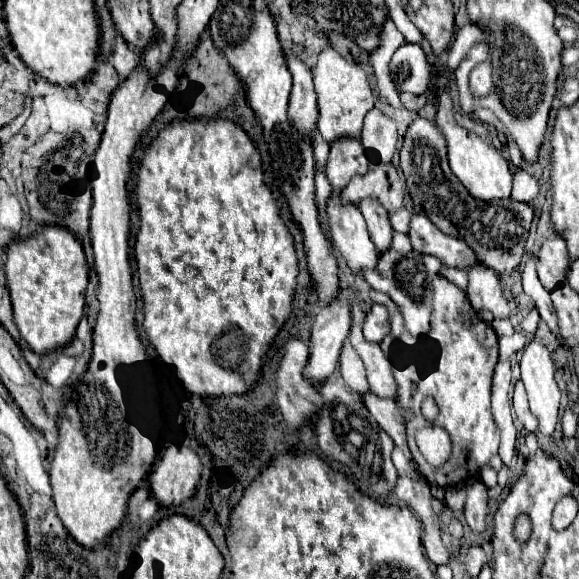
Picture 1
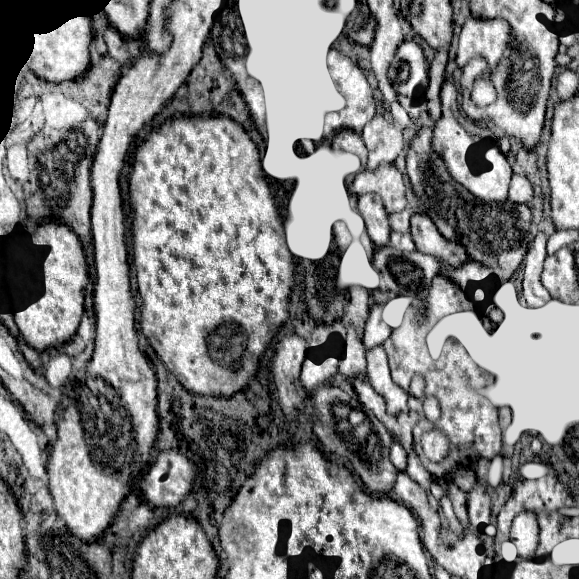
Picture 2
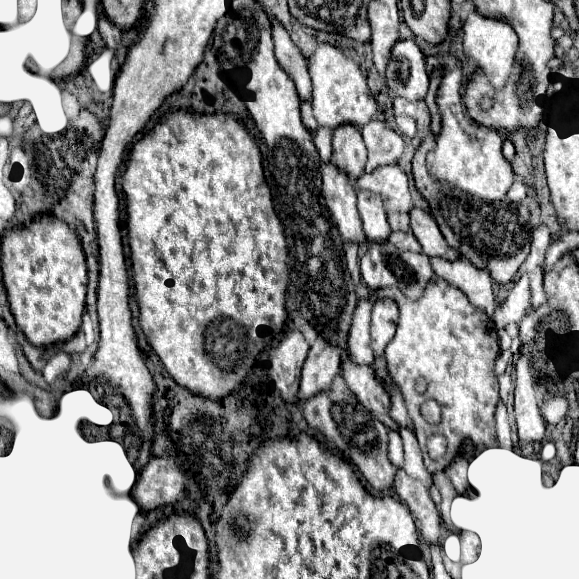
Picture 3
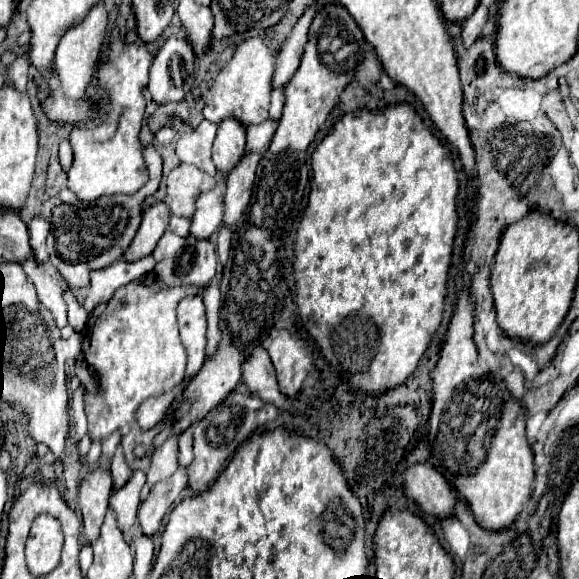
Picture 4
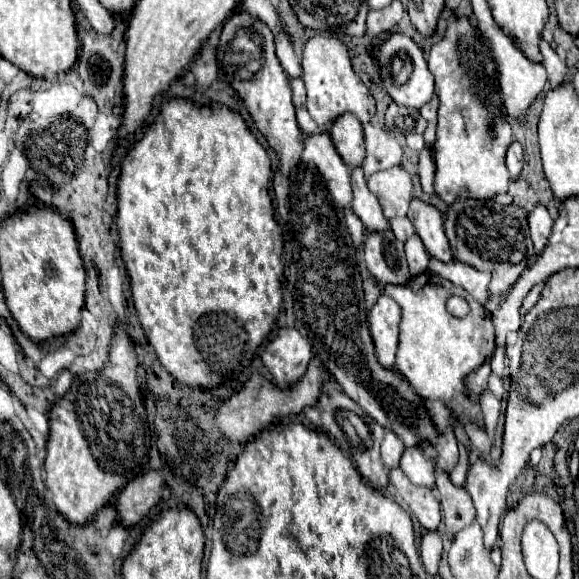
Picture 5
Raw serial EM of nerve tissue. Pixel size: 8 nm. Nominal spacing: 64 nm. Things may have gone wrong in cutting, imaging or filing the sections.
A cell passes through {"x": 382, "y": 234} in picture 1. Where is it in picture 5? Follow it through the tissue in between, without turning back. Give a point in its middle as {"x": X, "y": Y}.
{"x": 365, "y": 205}

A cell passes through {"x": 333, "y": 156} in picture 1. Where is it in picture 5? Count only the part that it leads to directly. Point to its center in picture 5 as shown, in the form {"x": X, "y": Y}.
{"x": 348, "y": 136}

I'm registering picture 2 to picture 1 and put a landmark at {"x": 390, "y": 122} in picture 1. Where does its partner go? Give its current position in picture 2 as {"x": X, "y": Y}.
{"x": 390, "y": 122}

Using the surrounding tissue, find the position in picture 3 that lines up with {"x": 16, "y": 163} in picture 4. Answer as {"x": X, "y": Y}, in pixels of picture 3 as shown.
{"x": 562, "y": 163}

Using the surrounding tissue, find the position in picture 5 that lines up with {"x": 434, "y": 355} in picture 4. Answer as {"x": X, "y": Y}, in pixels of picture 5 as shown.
{"x": 144, "y": 355}

